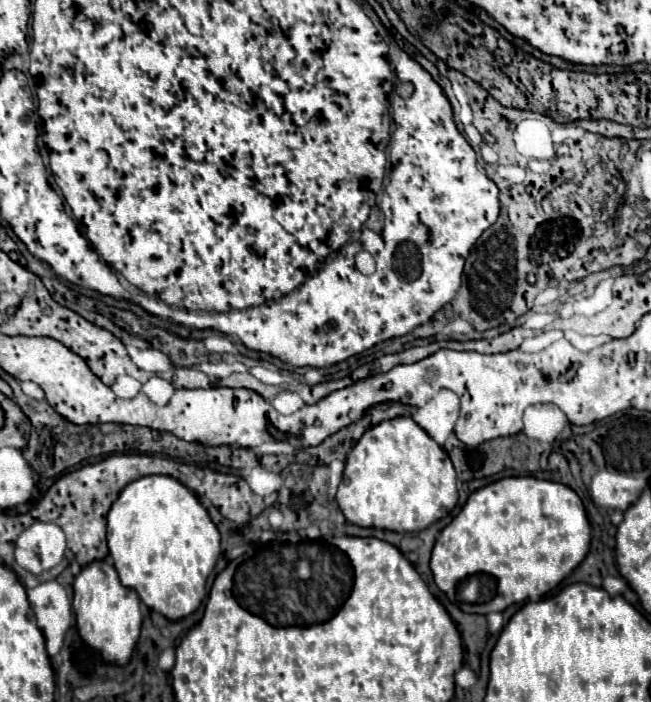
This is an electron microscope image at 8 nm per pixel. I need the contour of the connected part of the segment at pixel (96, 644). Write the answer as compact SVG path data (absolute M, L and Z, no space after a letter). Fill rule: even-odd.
M93 561L83 567L73 581L73 589L73 611L81 639L91 649L99 651L99 655L103 655L107 663L119 663L119 667L123 667L123 663L131 659L131 651L135 651L135 643L139 641L141 633L143 615L139 595L133 589L121 585L119 575L109 561Z

